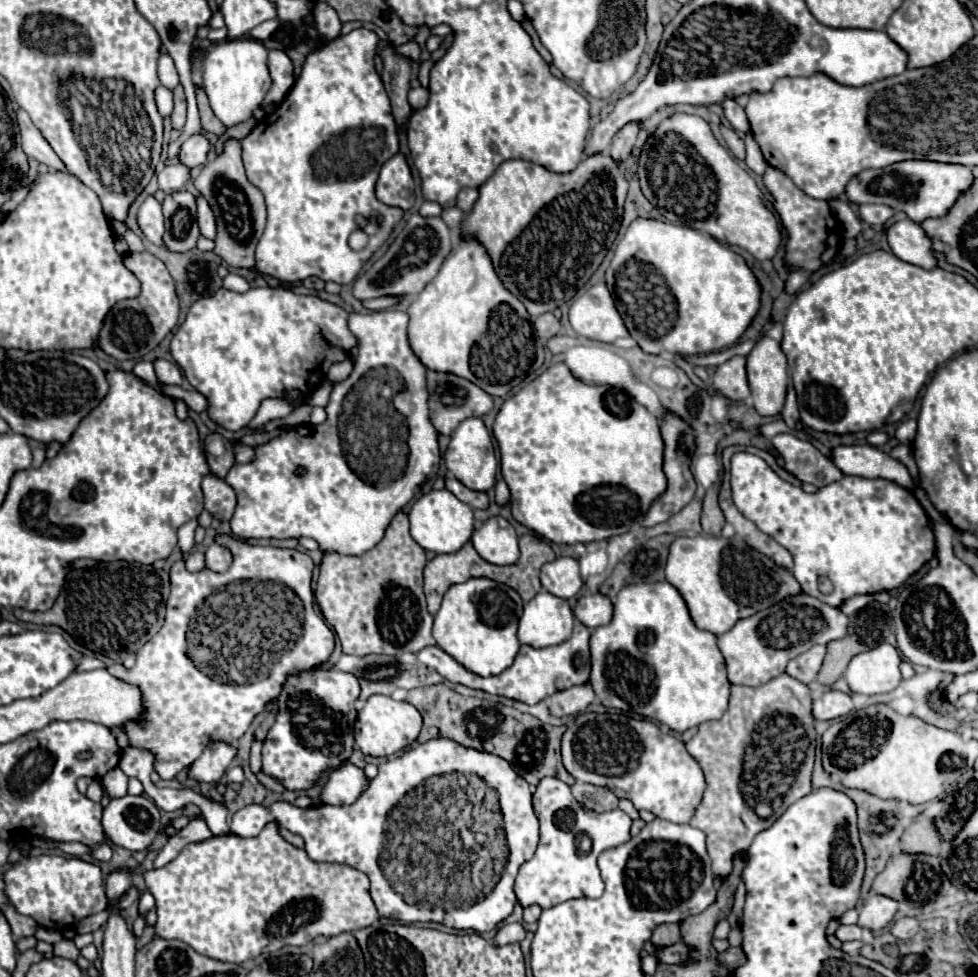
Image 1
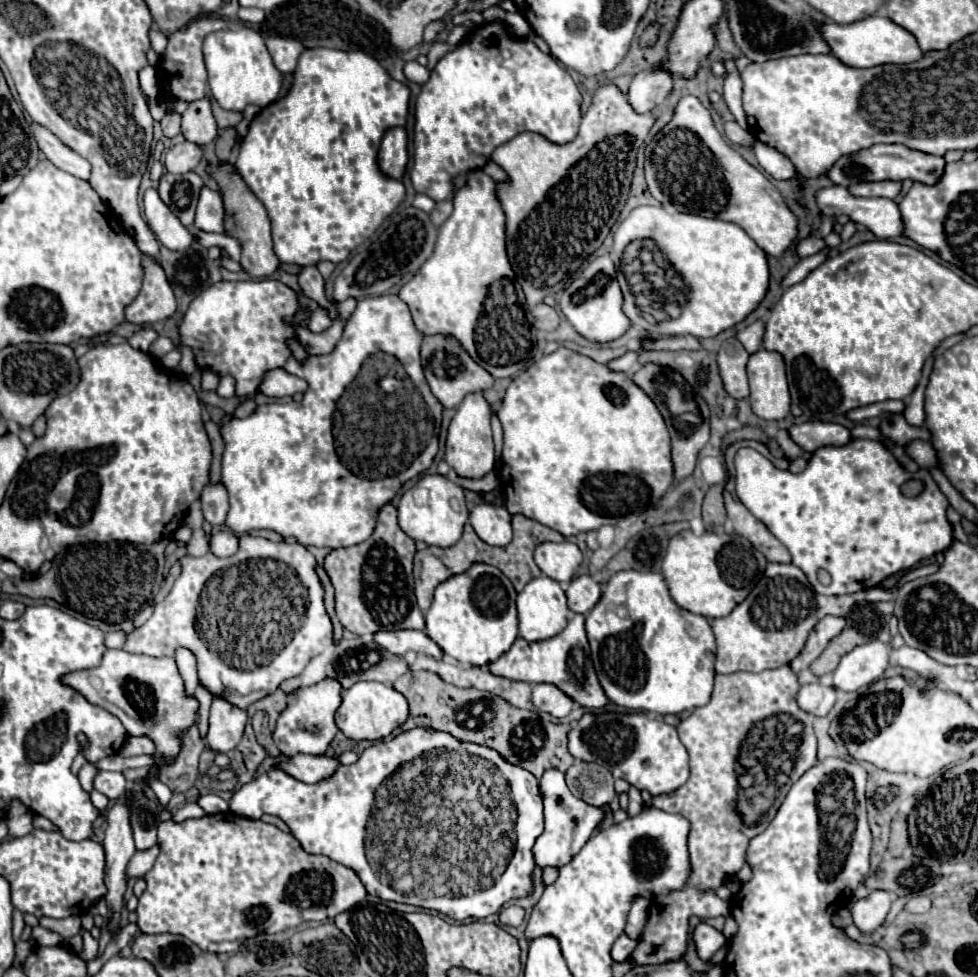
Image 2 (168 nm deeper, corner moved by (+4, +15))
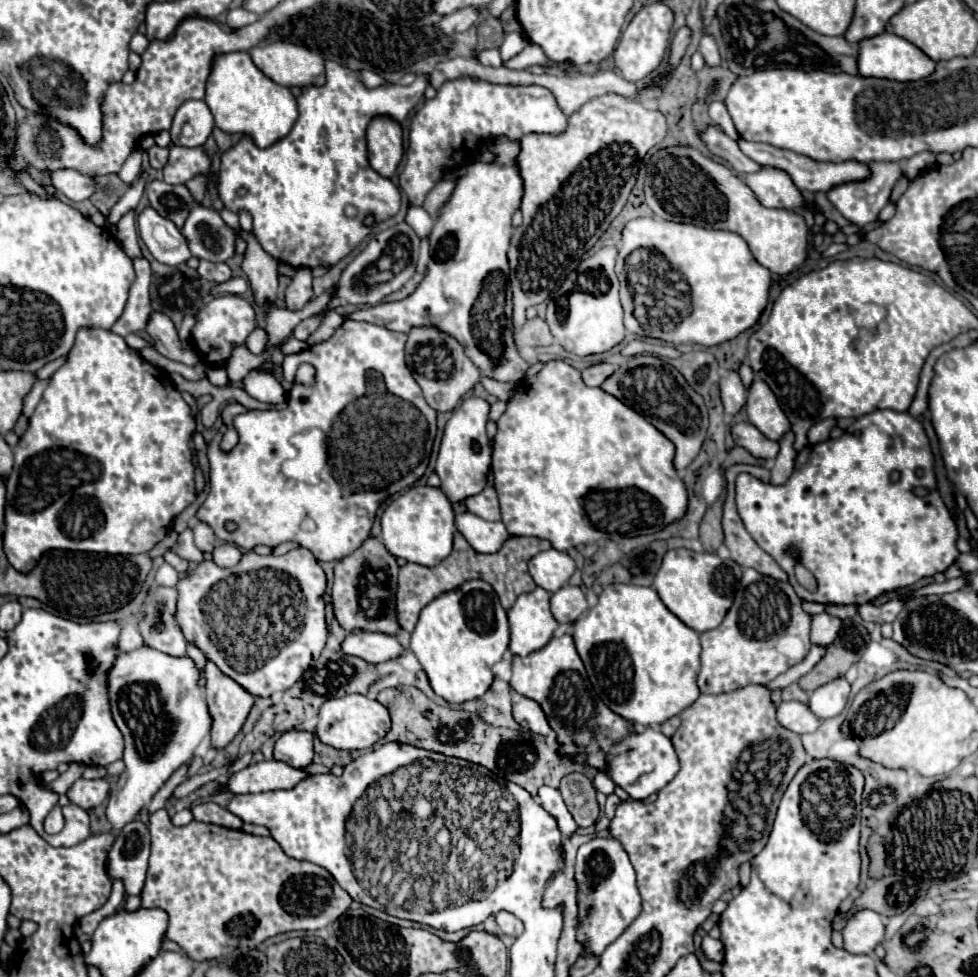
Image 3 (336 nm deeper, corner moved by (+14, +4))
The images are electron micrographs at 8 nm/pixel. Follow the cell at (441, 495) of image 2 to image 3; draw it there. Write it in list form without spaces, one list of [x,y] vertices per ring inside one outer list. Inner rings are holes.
[[[414,486],[396,500],[392,500],[380,518],[382,542],[388,552],[406,562],[420,566],[436,566],[452,552],[454,536],[454,510],[440,488]]]

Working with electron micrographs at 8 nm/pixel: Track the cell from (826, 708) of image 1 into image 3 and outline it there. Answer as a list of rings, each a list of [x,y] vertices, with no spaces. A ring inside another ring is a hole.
[[[780,702],[776,708],[776,720],[796,734],[814,732],[818,728],[818,718],[810,712],[810,708],[802,702]]]

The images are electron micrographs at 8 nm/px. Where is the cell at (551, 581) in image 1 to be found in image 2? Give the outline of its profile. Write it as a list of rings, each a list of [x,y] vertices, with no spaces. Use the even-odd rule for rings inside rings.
[[[542,543],[534,551],[534,561],[544,575],[558,583],[568,583],[578,565],[582,563],[582,553],[576,543]]]

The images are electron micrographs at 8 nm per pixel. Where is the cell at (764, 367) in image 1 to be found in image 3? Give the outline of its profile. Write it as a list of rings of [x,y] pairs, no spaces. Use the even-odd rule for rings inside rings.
[[[756,380],[750,388],[746,400],[746,412],[748,412],[748,420],[770,440],[780,442],[782,436],[790,430],[788,418],[778,406],[776,396],[762,380]]]

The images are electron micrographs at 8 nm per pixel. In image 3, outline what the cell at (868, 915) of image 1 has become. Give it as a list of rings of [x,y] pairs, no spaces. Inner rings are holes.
[[[860,910],[848,920],[842,936],[844,950],[850,954],[872,954],[874,948],[884,940],[884,920],[878,912]]]

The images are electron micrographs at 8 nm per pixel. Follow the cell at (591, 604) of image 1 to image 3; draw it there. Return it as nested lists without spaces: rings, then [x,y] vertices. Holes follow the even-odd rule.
[[[564,586],[552,594],[550,610],[560,624],[576,622],[578,616],[588,610],[586,596],[578,586]]]

